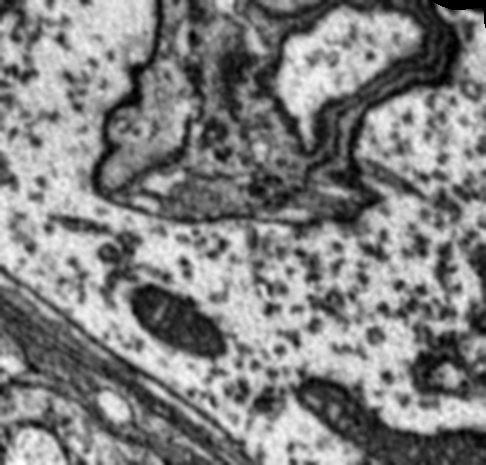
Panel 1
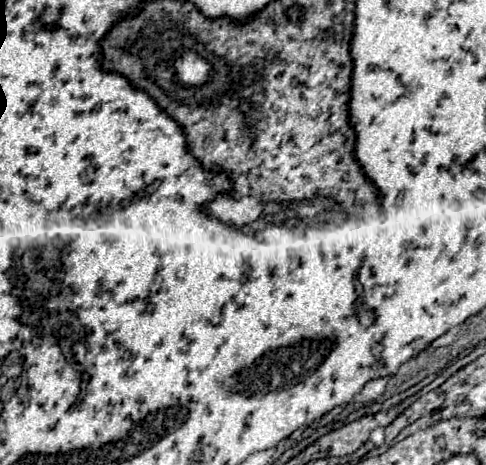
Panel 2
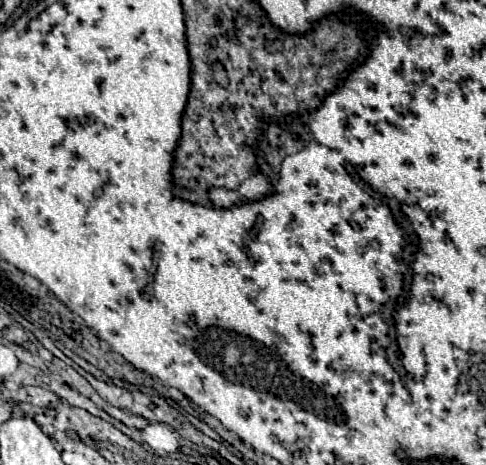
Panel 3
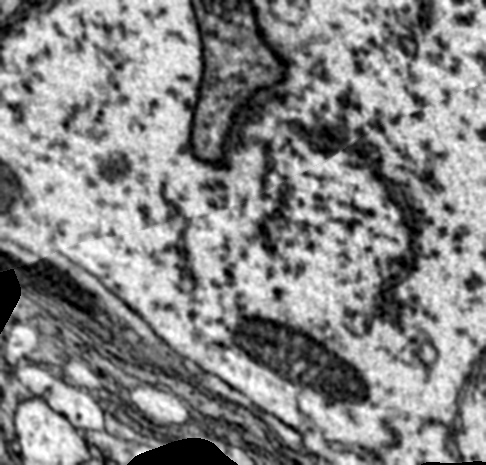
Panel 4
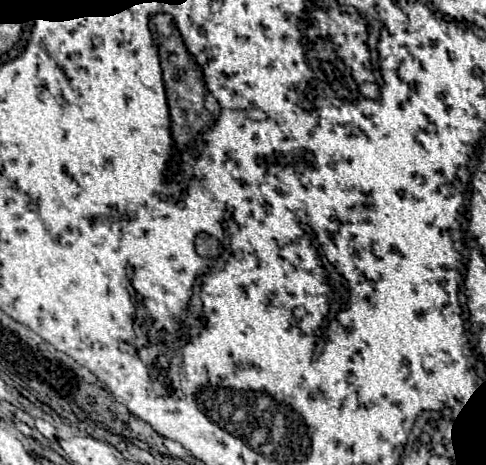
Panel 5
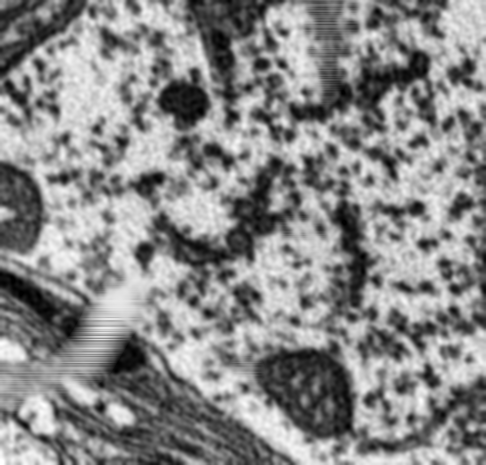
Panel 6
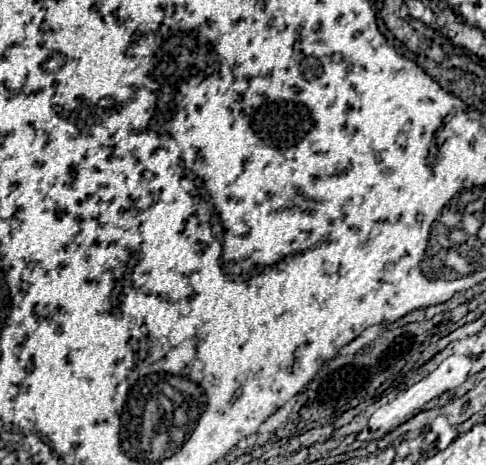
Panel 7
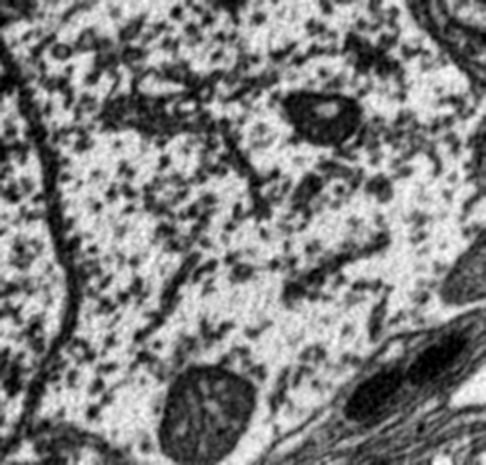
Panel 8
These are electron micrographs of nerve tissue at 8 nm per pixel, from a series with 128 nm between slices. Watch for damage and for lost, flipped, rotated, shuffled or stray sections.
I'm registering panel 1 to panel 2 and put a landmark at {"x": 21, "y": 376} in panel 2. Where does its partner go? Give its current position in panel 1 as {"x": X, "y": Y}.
{"x": 470, "y": 366}

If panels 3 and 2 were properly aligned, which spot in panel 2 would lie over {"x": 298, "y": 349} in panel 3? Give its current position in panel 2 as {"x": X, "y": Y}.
{"x": 194, "y": 368}

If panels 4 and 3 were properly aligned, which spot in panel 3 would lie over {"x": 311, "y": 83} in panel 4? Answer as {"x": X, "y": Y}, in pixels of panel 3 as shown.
{"x": 309, "y": 97}

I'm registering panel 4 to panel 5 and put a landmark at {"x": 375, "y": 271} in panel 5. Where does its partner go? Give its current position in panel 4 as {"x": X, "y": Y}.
{"x": 434, "y": 215}

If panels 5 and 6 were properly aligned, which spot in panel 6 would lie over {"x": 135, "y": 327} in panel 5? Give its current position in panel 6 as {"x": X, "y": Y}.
{"x": 172, "y": 290}

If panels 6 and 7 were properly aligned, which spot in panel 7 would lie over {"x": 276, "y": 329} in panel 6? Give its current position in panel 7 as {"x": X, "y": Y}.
{"x": 198, "y": 351}

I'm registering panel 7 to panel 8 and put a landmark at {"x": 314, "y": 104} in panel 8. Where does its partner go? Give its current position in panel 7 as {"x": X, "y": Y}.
{"x": 261, "y": 107}

